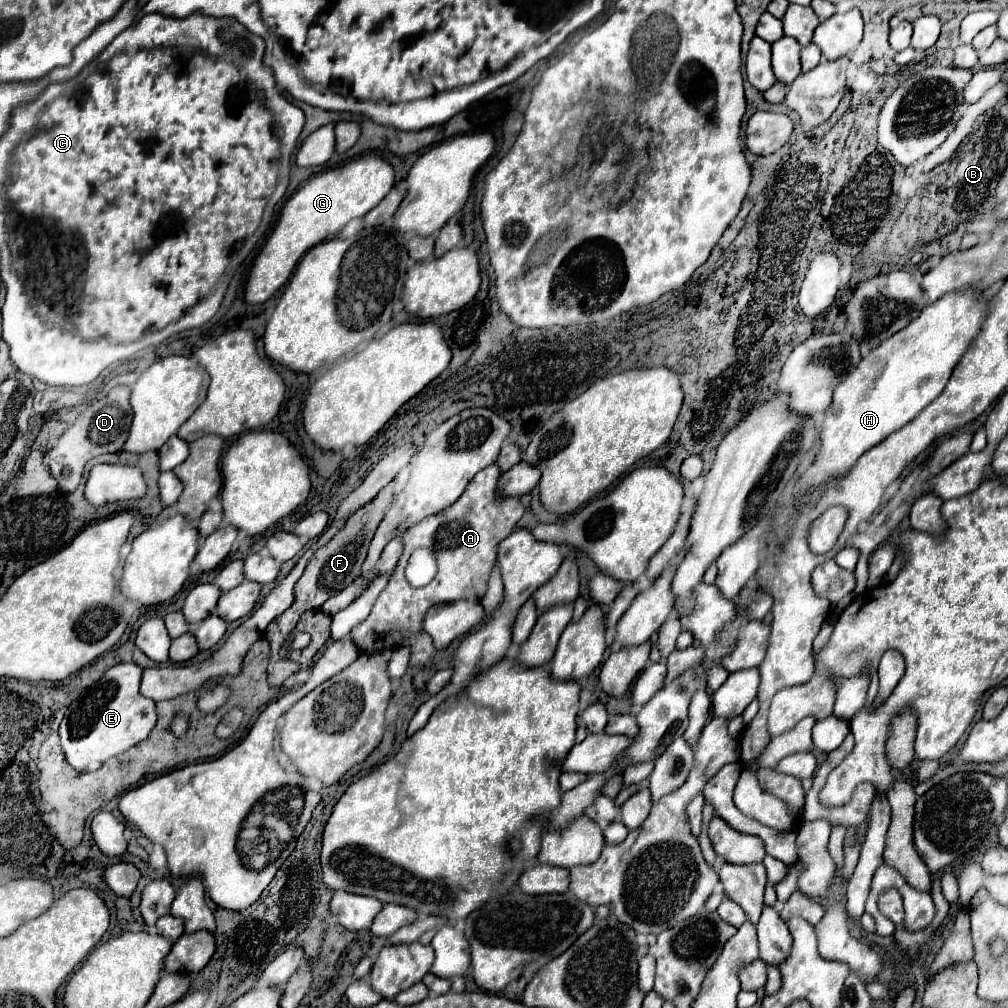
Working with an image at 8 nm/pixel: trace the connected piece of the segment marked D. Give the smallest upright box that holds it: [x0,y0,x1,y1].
[47,386,133,492]

